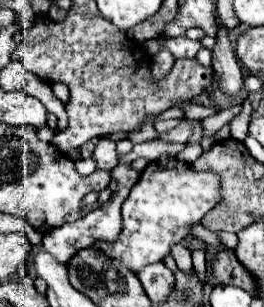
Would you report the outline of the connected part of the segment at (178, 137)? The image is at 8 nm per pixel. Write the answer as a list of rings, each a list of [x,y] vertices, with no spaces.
[[[182,121],[178,127],[174,127],[172,131],[168,133],[160,133],[158,139],[164,139],[164,141],[172,141],[172,143],[186,143],[190,137],[190,127],[186,121]]]

